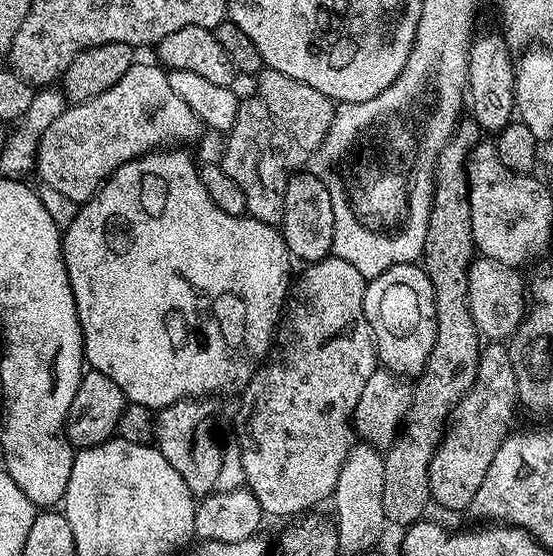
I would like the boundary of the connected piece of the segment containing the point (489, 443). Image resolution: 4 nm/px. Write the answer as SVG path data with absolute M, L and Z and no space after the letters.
M490 343L478 354L478 370L476 379L469 391L459 399L454 412L448 418L448 424L443 432L442 441L430 464L430 500L442 509L469 510L476 491L480 491L480 483L484 483L484 475L488 475L488 467L492 463L492 455L500 447L504 438L512 432L510 424L514 421L514 409L518 405L516 391L516 375L512 371L510 350L505 344Z

